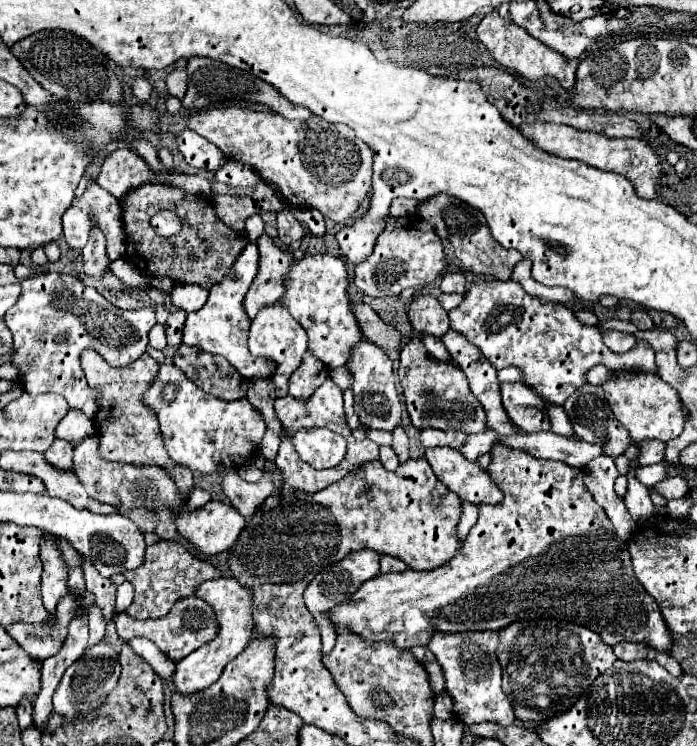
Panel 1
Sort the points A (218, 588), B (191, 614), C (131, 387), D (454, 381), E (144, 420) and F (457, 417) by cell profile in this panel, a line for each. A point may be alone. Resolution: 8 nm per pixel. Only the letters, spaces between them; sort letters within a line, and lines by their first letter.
A
B
C E
D F

